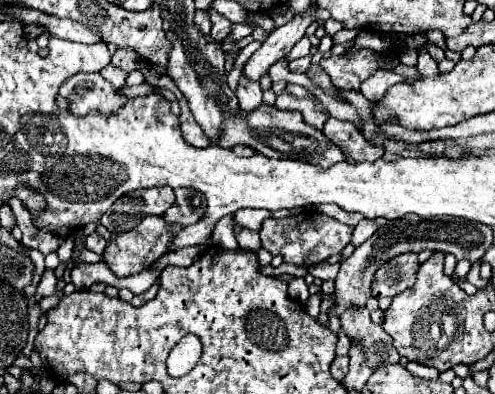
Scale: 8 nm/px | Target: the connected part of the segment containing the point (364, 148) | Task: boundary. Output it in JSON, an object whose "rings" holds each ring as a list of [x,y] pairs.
{"rings":[[[329,116],[329,120],[325,122],[323,134],[331,142],[335,142],[339,148],[343,148],[345,156],[349,156],[355,162],[363,162],[363,160],[375,162],[385,152],[383,146],[377,146],[377,144],[365,140],[363,134],[359,134],[359,130],[353,128],[351,122],[341,122],[341,120],[333,118],[333,116]]]}

